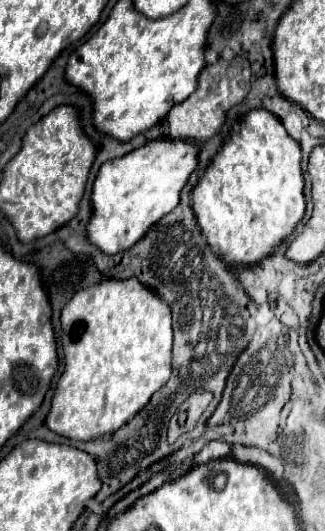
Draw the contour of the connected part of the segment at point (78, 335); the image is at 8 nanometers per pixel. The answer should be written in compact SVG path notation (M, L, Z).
M135 276L127 280L101 280L99 284L79 290L61 312L61 328L65 372L61 374L51 402L51 412L45 420L47 428L55 434L73 440L91 440L103 434L113 434L131 416L135 416L171 376L171 306L155 296L155 292Z

